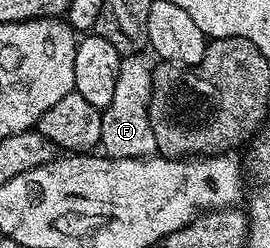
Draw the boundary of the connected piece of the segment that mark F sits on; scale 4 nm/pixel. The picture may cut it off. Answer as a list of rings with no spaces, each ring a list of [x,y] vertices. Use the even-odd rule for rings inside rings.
[[[133,53],[121,58],[114,98],[102,109],[100,147],[110,159],[142,159],[157,154],[154,129],[150,129],[148,116],[153,64],[147,63],[144,57],[143,54]]]

